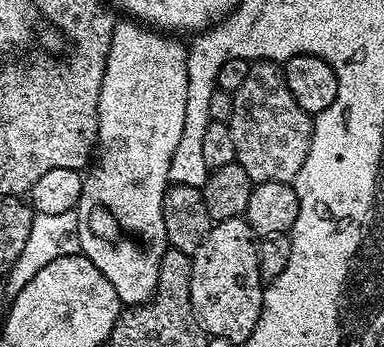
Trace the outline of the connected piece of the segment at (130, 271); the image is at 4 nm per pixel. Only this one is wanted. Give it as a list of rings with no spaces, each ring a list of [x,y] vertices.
[[[138,21],[116,22],[113,29],[113,41],[107,54],[105,65],[105,77],[101,85],[101,97],[99,98],[99,137],[97,140],[97,155],[93,166],[90,168],[91,176],[88,174],[83,181],[83,192],[79,198],[77,214],[77,229],[79,230],[79,250],[105,277],[109,277],[109,285],[117,289],[117,297],[120,304],[138,305],[148,303],[157,289],[157,277],[161,269],[161,257],[169,250],[167,234],[165,233],[165,221],[163,220],[163,194],[169,186],[169,165],[173,161],[173,149],[177,149],[177,141],[181,141],[181,133],[185,129],[185,97],[189,93],[189,77],[187,76],[187,60],[189,58],[188,48],[178,43],[178,38],[164,33],[158,29],[152,29]]]

